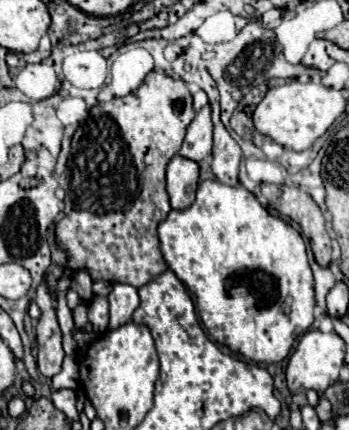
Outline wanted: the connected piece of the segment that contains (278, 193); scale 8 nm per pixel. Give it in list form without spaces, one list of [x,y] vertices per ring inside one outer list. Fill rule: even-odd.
[[[260,185],[260,191],[268,199],[268,205],[278,211],[278,215],[288,217],[302,227],[302,233],[310,241],[316,263],[320,267],[330,265],[332,247],[326,233],[326,221],[310,195],[294,185]]]

